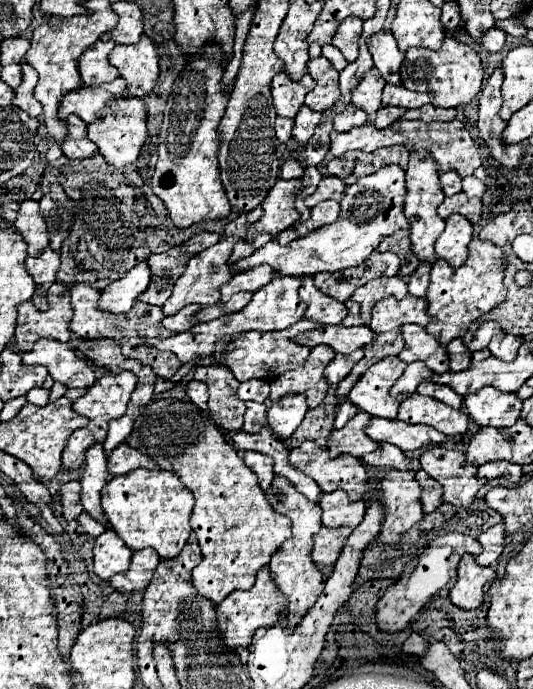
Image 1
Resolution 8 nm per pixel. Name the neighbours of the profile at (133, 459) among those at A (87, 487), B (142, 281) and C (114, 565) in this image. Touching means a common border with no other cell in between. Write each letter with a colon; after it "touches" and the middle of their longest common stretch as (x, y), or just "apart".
A: touches (107, 468)
B: apart
C: apart

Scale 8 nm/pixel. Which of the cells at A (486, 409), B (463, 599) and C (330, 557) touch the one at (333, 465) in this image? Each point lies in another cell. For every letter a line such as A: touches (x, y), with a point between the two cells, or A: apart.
A: apart
B: apart
C: apart

